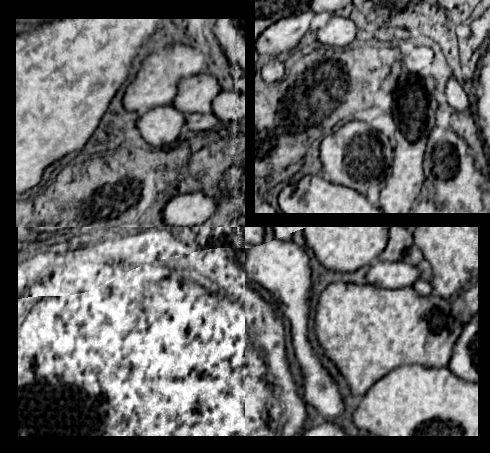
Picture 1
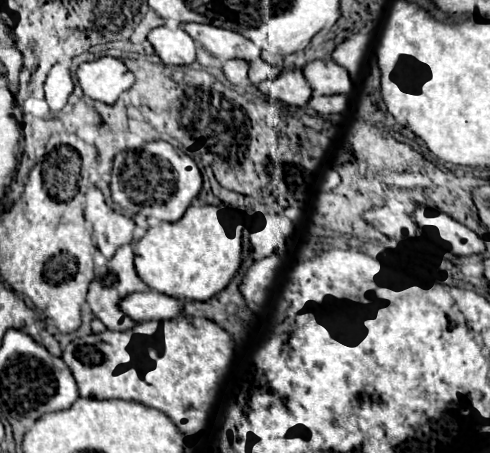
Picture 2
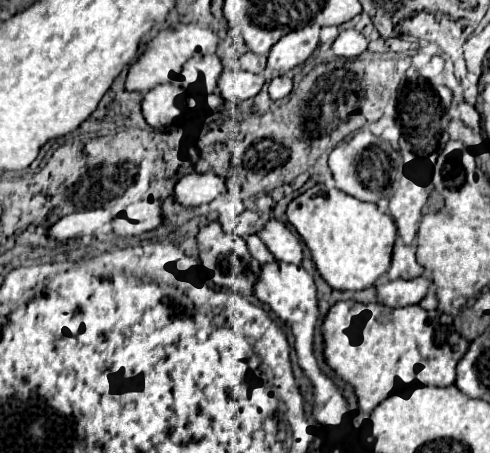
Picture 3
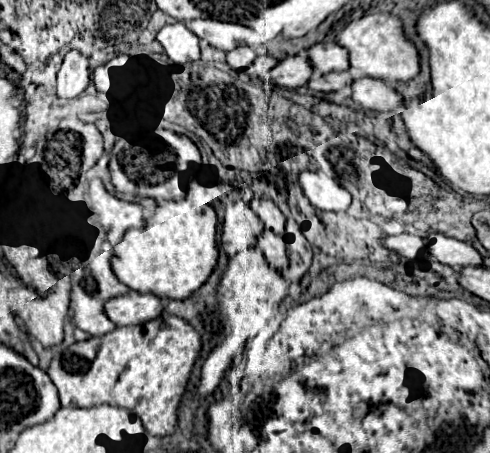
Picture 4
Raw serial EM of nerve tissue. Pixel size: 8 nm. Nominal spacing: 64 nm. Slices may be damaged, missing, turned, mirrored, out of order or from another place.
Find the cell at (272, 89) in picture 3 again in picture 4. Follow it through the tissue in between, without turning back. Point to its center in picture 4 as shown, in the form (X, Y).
(238, 58)

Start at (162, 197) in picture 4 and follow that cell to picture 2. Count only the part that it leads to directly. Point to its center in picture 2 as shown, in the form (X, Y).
(159, 181)

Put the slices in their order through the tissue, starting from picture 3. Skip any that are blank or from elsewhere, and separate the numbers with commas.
3, 1, 2, 4

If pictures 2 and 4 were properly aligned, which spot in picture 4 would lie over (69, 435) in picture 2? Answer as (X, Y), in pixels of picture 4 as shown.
(44, 444)

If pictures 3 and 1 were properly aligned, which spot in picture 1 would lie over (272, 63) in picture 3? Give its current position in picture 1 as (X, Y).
(267, 52)

